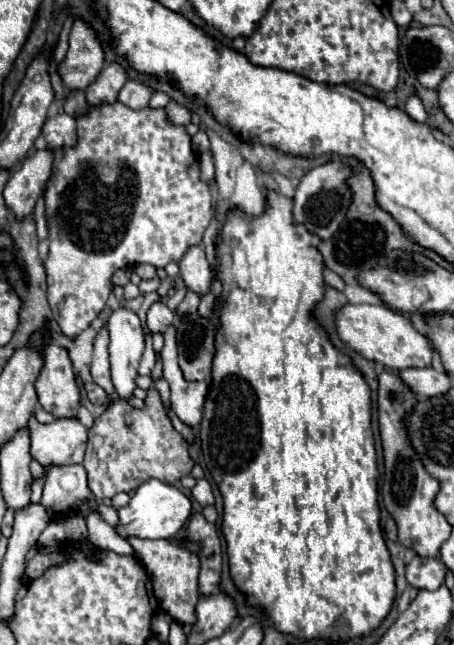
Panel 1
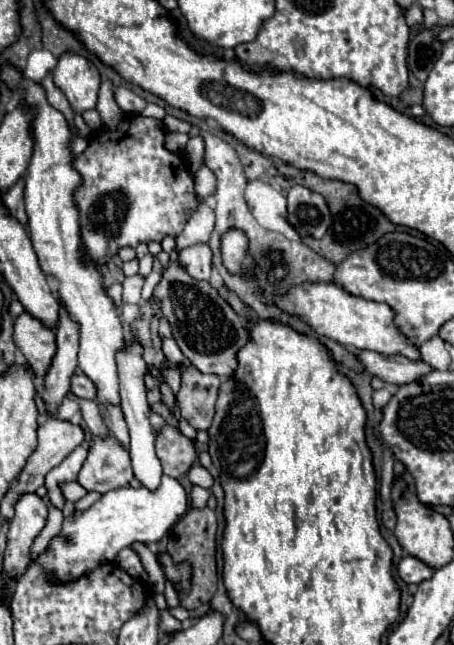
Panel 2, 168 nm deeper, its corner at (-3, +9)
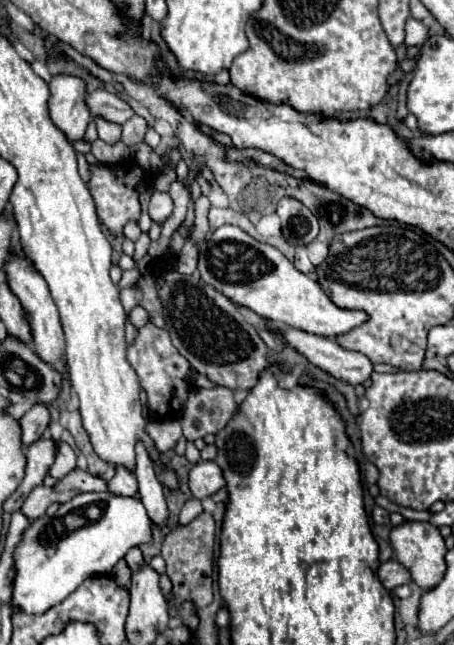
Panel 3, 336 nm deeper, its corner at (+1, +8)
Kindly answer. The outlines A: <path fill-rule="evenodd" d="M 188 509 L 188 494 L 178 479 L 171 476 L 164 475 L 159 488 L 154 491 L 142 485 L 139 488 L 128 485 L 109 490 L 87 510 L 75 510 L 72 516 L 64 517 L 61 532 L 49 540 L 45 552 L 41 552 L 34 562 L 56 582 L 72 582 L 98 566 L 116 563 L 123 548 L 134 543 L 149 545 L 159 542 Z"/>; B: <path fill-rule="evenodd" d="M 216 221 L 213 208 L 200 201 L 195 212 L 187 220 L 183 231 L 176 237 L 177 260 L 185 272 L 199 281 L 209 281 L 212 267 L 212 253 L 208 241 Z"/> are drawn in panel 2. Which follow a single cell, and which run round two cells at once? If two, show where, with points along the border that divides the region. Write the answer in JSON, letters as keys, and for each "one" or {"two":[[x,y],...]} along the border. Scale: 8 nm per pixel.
{"A":"one","B":{"two":[[207,243],[193,243],[178,251]]}}

